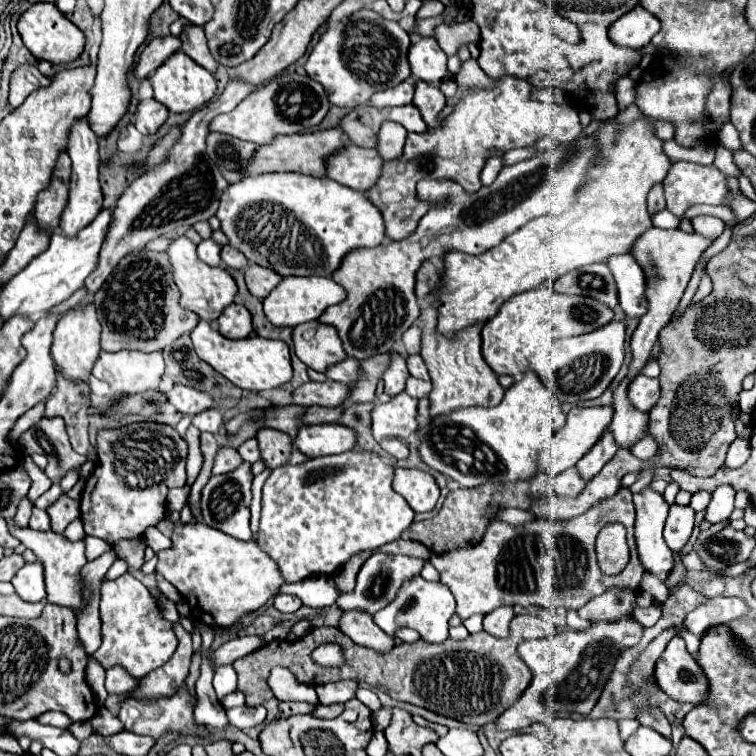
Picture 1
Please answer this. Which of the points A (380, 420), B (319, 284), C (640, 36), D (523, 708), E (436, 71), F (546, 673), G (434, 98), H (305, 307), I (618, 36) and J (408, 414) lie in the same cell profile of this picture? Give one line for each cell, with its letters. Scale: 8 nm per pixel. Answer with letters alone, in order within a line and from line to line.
A J
B H
C I
D F
E
G

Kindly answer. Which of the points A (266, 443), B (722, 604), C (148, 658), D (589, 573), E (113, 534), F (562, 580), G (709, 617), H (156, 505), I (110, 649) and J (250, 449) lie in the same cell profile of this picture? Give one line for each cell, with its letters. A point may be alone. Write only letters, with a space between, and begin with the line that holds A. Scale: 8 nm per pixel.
A
B G
C I
D F
E H
J

